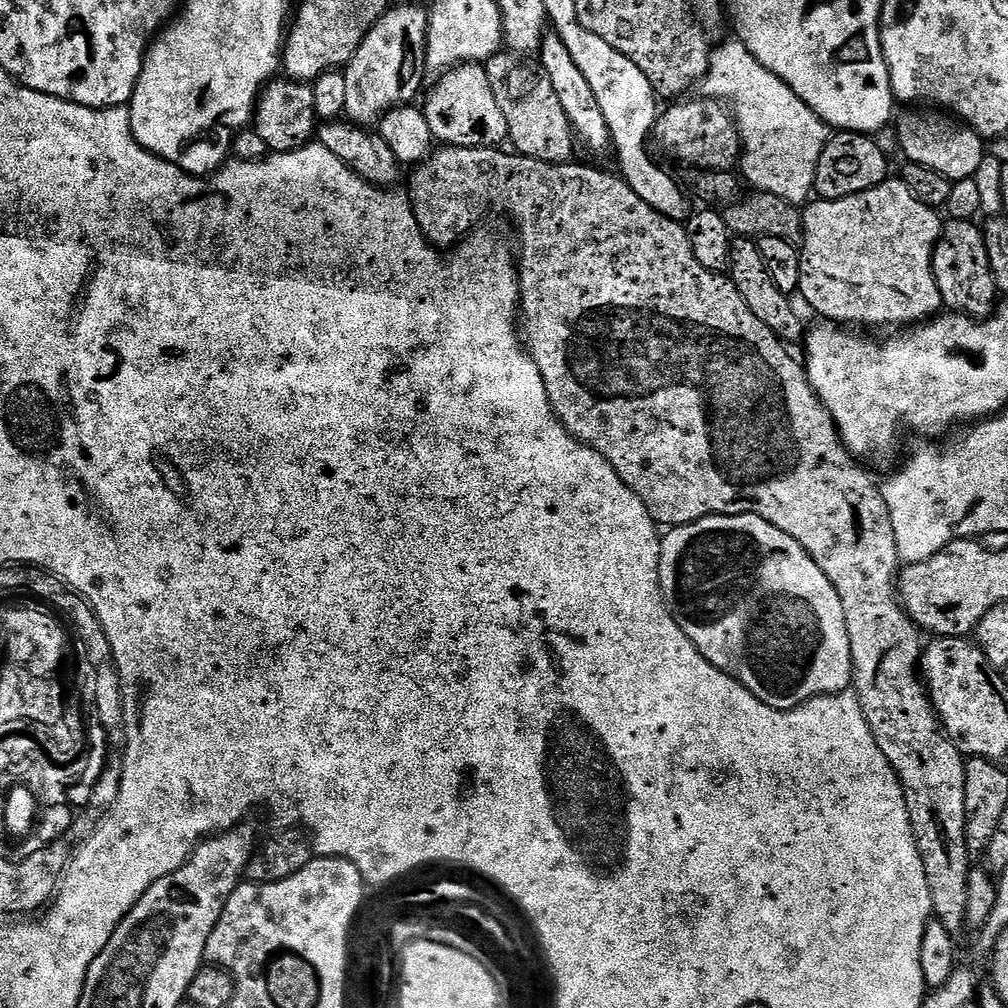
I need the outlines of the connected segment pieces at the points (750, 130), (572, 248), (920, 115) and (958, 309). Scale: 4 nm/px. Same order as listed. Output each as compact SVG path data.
M735 38L729 40L729 44L721 48L720 45L713 47L708 74L702 81L703 95L730 106L742 145L738 168L743 179L747 183L749 180L756 192L774 194L797 206L807 205L816 186L818 158L822 158L822 150L828 145L830 129L822 118L818 118L818 114L814 114L814 110L810 110L810 106L806 106L806 102L802 102L802 98L798 98L798 94L794 94L794 90L790 90L790 86L786 86L782 78L766 70L766 66L762 66L762 62L758 62L744 44Z
M440 146L429 155L427 160L415 165L415 167L411 169L412 181L408 184L406 195L412 205L412 213L418 222L418 226L422 230L422 234L428 240L429 244L435 246L437 249L445 250L444 248L448 247L448 249L451 249L453 246L461 243L461 241L475 229L472 227L491 210L492 204L497 204L502 211L509 212L509 214L512 215L512 220L516 223L517 230L520 231L520 244L524 247L524 253L518 256L518 275L522 281L520 312L522 313L523 319L524 316L528 319L525 324L523 321L523 323L519 325L518 331L522 337L524 347L528 349L528 353L532 356L532 360L538 366L538 370L546 382L546 394L550 398L552 413L560 419L562 426L575 440L579 440L581 444L594 449L598 454L602 454L602 458L606 458L606 462L610 462L610 466L614 466L618 478L622 478L622 482L626 482L626 486L630 486L630 490L634 490L634 494L638 494L638 498L646 506L646 510L650 513L652 519L656 521L657 525L679 526L682 524L692 524L695 520L701 520L707 516L741 516L749 512L758 518L762 518L766 522L770 522L770 526L778 526L778 530L790 534L790 538L794 538L794 542L798 542L798 546L802 546L802 550L806 550L806 554L810 554L810 558L814 558L814 562L818 562L818 570L822 570L822 574L826 574L826 578L830 578L834 590L838 590L838 598L842 598L842 610L846 614L846 630L850 634L850 654L852 655L851 687L854 689L858 702L862 706L862 714L866 714L866 722L870 726L870 730L878 742L878 750L882 750L882 754L886 754L890 766L898 774L898 778L900 779L900 785L904 791L906 806L910 814L910 826L914 830L918 854L922 858L922 866L926 870L926 882L930 886L932 915L935 919L940 920L942 926L946 926L946 930L950 933L959 934L960 931L965 931L966 886L968 885L968 870L970 867L970 861L968 861L968 859L970 859L970 853L966 846L966 770L964 769L966 760L954 746L954 742L948 739L948 735L945 734L943 726L940 725L940 717L937 716L934 709L932 709L932 698L928 695L928 689L922 679L921 673L918 671L920 666L920 654L922 651L922 639L920 640L922 632L921 629L913 624L911 618L904 610L904 605L900 603L898 595L898 569L901 567L902 561L896 549L896 543L894 542L894 526L890 522L890 510L886 510L886 502L880 493L880 484L877 483L877 481L872 481L871 474L868 473L866 469L862 468L859 465L861 463L857 460L857 457L853 456L852 453L845 448L843 442L840 440L840 432L836 428L836 423L833 422L831 414L824 409L824 404L816 397L816 392L813 391L810 386L805 365L801 363L801 361L799 364L799 362L788 353L791 351L786 347L784 341L773 334L770 330L770 326L766 326L766 322L758 322L758 318L754 318L750 306L746 306L742 294L738 294L738 290L732 285L731 279L729 279L727 275L706 270L698 262L698 258L694 258L694 250L690 250L688 229L681 221L671 220L668 217L664 217L656 210L651 209L646 202L638 198L637 194L634 194L634 190L632 190L619 175L613 174L613 176L611 176L608 172L599 172L596 168L587 168L584 164L576 164L577 162L547 164L546 162L538 162L529 156L519 155L512 150L507 150L508 152L500 151L504 150L501 150L499 147L449 148L447 146Z
M908 110L896 125L897 143L901 153L904 152L904 157L909 163L926 166L927 169L932 169L936 173L942 174L944 177L955 182L958 180L973 179L978 170L978 167L984 161L986 155L985 139L977 135L972 128L958 120L953 120L947 115L940 116L934 110L932 112L912 112L916 110Z
M948 220L940 230L940 240L932 255L932 269L943 307L949 313L971 316L973 320L987 320L996 311L998 293L990 270L990 254L986 254L984 233L979 223Z

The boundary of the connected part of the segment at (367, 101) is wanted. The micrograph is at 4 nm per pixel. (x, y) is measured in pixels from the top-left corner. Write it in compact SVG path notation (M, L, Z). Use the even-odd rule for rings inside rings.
M416 4L389 7L362 38L362 46L343 69L346 78L346 106L343 115L356 126L376 126L392 108L408 106L420 92L420 67L426 64L428 12Z

